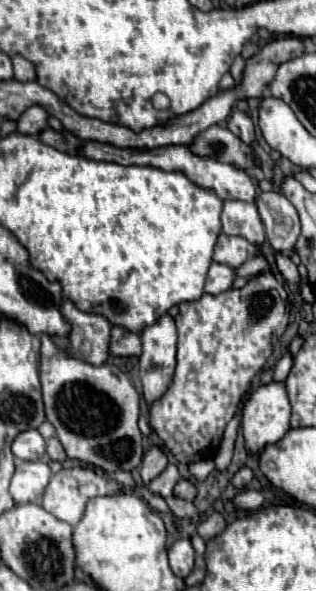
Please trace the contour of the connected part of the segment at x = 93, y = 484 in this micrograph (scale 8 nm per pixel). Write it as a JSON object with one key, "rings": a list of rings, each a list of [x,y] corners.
{"rings":[[[73,466],[73,468],[63,468],[57,474],[53,474],[45,494],[43,494],[43,502],[41,506],[51,512],[53,516],[57,516],[59,520],[75,526],[85,512],[85,504],[95,498],[95,496],[113,496],[113,494],[121,494],[123,486],[117,480],[105,478],[101,474],[97,474],[91,468],[81,468],[81,466]]]}

